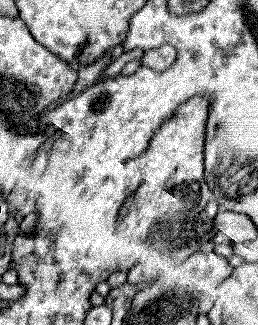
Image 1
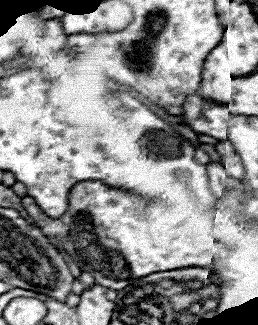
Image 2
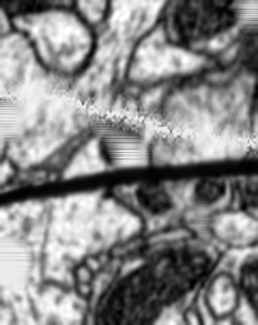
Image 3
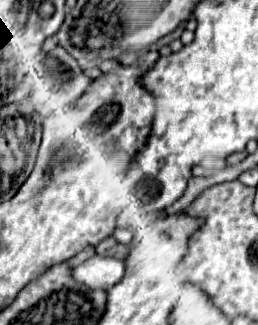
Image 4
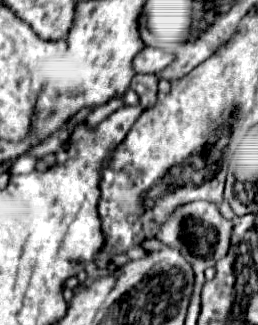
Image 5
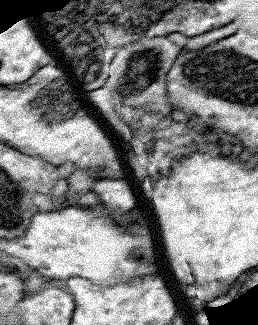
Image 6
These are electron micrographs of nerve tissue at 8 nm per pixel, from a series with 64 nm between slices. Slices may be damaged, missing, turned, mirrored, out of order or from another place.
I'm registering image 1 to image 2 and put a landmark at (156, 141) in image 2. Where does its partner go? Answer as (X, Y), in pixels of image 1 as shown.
(93, 109)

